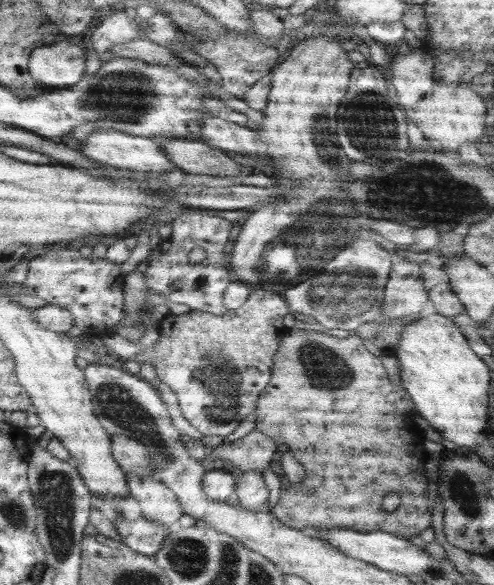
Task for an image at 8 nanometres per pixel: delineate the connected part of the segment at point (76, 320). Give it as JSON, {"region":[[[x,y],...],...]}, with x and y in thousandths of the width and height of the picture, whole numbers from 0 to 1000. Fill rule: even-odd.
{"region":[[[138,421],[138,427],[101,427],[89,436],[71,439],[55,450],[55,470],[49,482],[36,491],[49,506],[65,506],[89,513],[95,521],[132,526],[144,538],[148,556],[166,568],[198,576],[237,571],[237,557],[253,545],[251,497],[247,492],[251,472],[243,467],[243,455],[229,448],[202,448],[204,443],[184,438],[170,441],[162,436],[156,421]]]}

